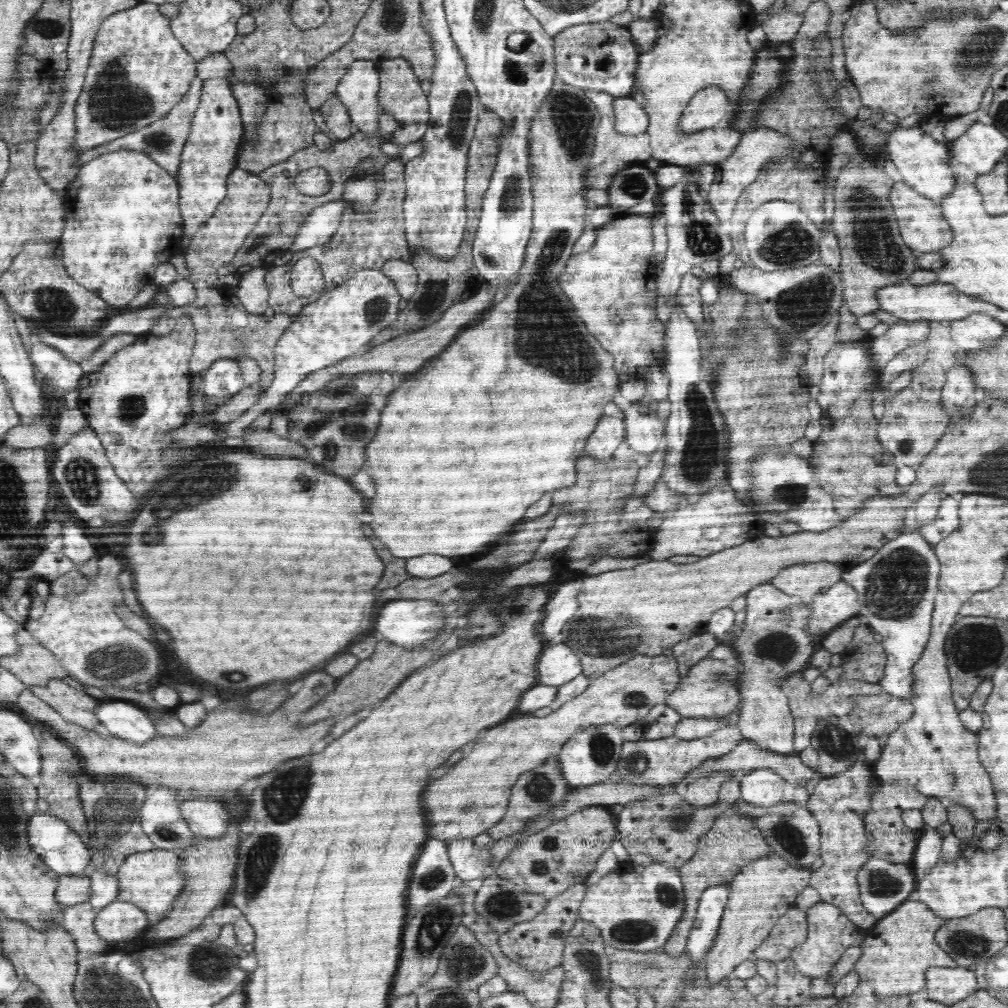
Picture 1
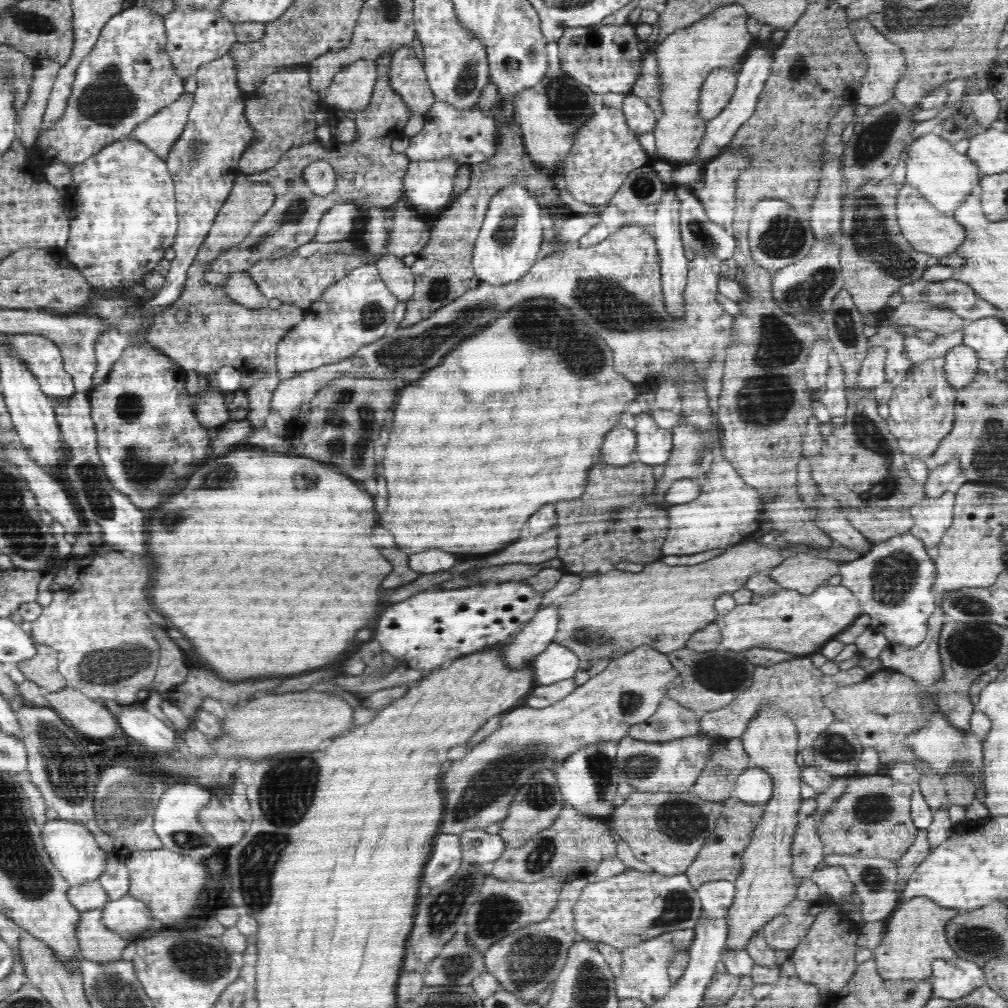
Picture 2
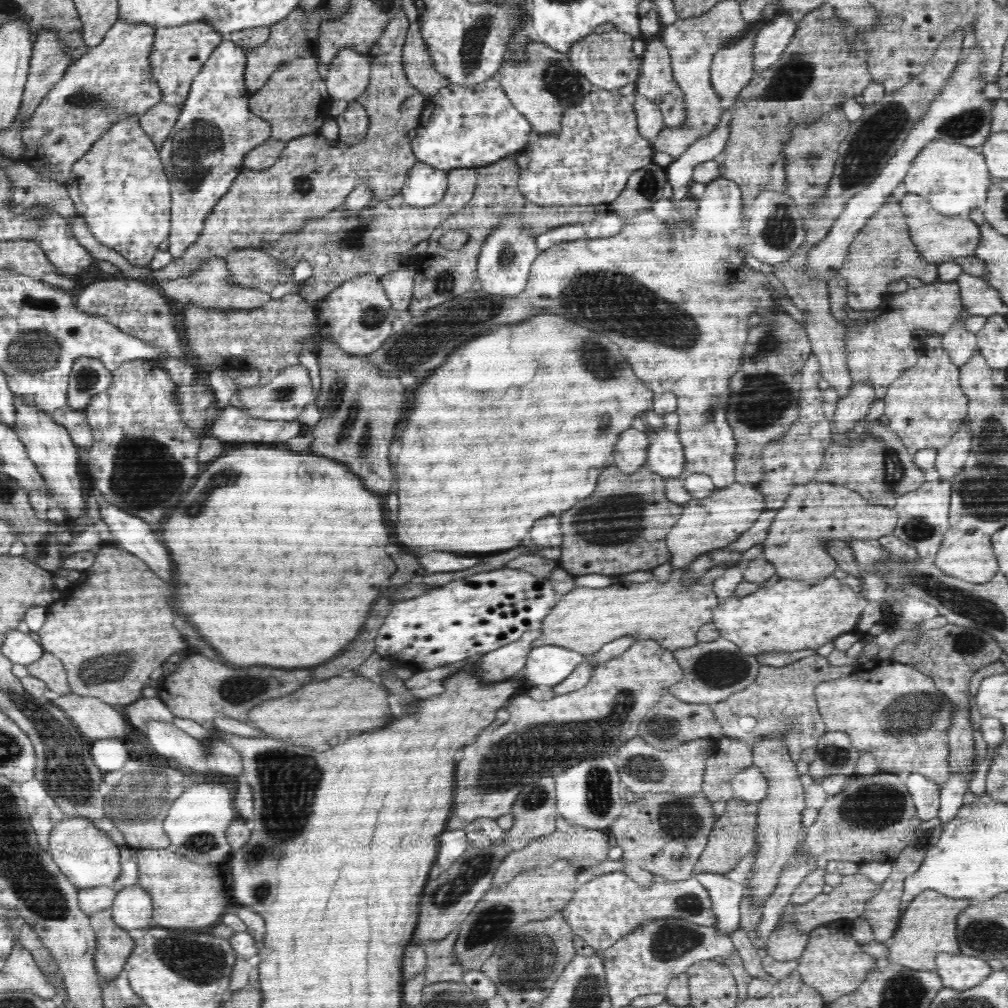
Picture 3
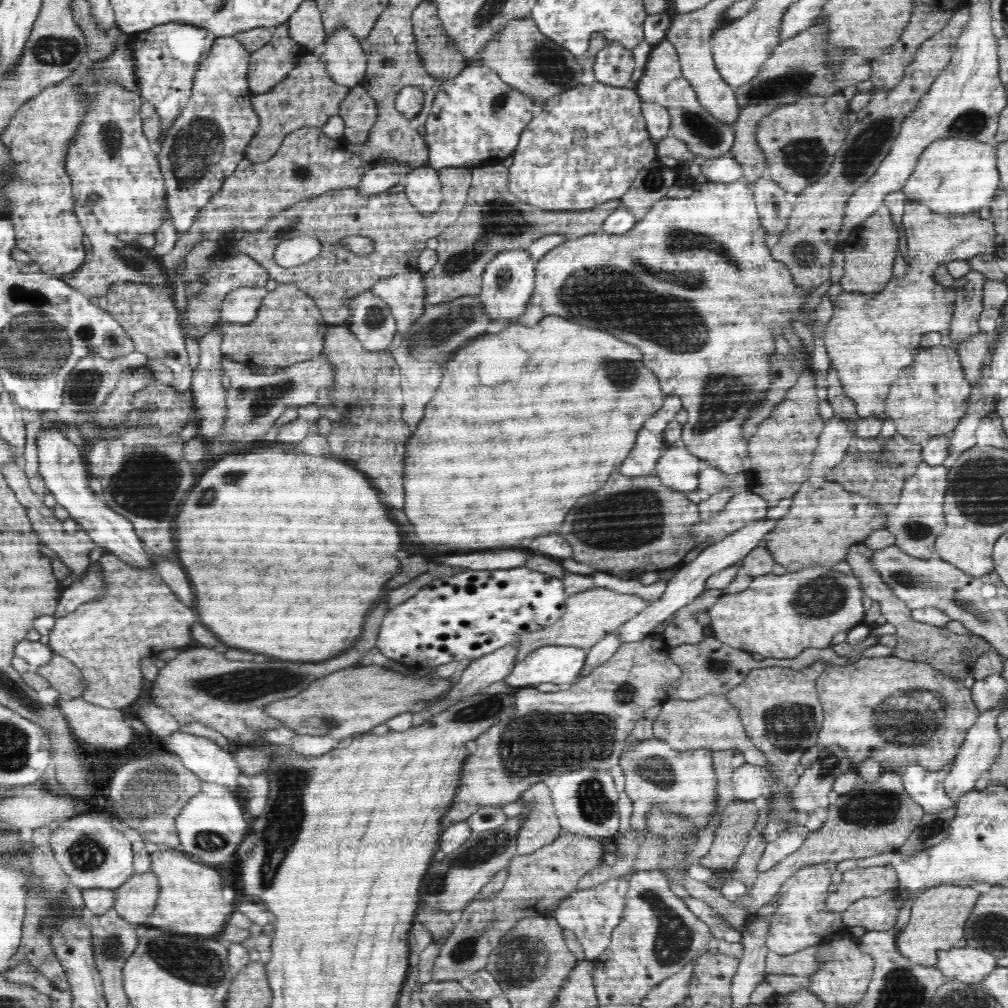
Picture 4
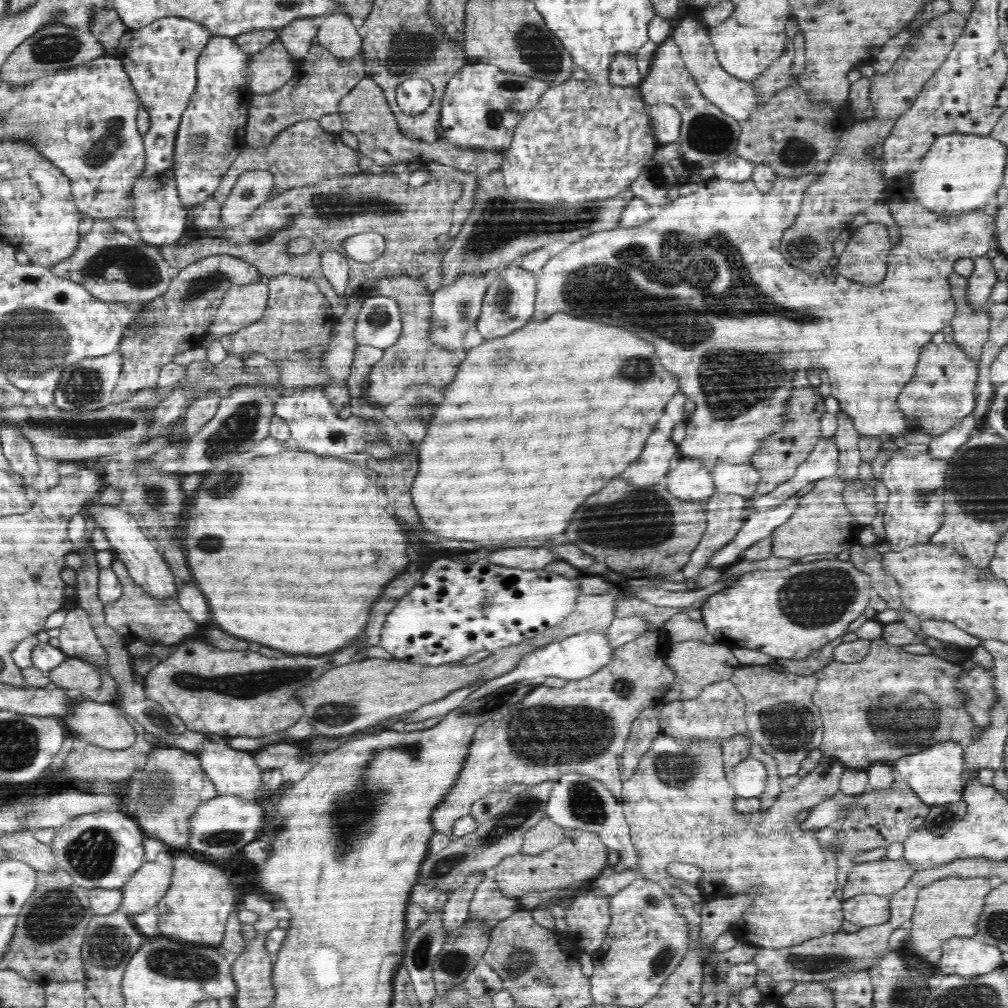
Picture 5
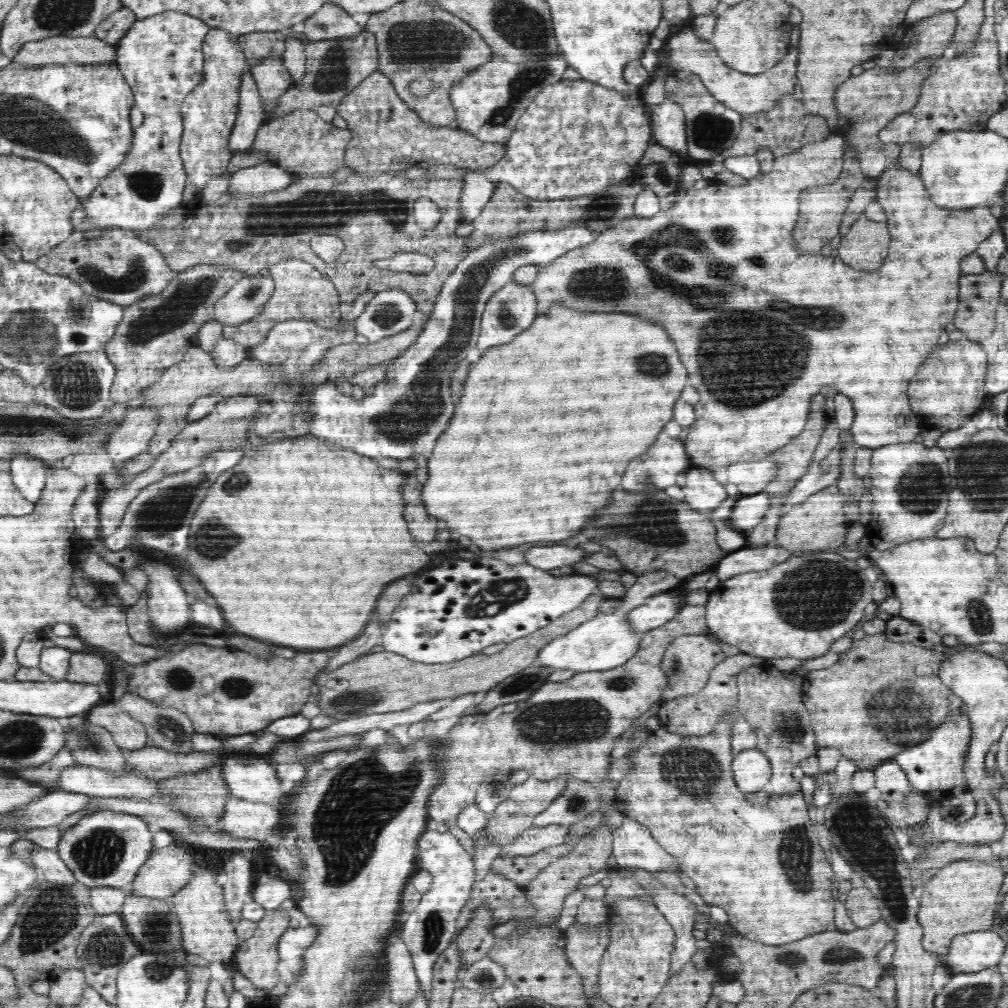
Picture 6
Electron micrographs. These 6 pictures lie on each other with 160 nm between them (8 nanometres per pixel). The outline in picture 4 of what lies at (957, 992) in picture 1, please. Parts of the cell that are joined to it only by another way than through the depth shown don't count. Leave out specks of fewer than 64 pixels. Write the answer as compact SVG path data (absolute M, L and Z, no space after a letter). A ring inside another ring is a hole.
M975 947L939 951L937 956L936 968L947 981L977 984L997 968L996 956Z

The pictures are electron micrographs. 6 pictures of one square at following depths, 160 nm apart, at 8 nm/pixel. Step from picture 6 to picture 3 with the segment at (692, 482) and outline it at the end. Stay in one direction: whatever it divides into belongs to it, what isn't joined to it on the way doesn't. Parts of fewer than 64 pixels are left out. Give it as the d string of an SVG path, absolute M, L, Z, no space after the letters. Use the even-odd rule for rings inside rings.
M656 429L655 439L648 445L646 464L644 468L668 478L683 479L686 476L684 469L684 449L677 431L674 429Z

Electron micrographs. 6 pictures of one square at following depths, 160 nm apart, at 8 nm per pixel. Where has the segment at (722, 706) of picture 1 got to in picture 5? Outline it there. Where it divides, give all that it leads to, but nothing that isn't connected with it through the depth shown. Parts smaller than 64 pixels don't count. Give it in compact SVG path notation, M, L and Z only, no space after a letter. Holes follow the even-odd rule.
M842 637L835 638L832 642L826 644L818 650L813 650L801 659L787 659L779 658L777 663L788 672L797 675L811 675L815 674L817 670L824 668L824 666L834 661L834 648L842 643ZM698 640L671 643L665 663L674 671L675 680L664 694L664 702L690 700L696 698L703 688L720 682L720 680L731 680L732 674L741 664L732 653L732 649L723 644L704 644Z

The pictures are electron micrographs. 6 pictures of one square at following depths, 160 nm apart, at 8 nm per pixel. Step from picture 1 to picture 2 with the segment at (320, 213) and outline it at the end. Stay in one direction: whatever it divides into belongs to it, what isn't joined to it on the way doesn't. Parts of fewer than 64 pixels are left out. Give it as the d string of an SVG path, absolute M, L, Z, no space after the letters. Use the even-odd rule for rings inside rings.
M338 203L320 218L313 241L318 244L348 239L349 234L359 226L359 206L354 203Z

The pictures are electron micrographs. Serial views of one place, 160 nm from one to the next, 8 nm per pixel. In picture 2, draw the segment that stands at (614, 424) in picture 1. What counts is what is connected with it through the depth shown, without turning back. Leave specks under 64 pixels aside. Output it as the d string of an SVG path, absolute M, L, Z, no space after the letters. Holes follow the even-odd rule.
M624 424L612 428L600 446L602 460L611 466L628 466L634 460L636 435Z

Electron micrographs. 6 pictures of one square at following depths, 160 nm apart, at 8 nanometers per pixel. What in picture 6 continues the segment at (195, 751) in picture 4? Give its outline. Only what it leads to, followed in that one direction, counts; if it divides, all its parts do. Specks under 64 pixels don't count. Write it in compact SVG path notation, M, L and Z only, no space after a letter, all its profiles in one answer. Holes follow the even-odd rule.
M232 755L219 764L219 769L232 797L252 802L278 805L282 796L291 794L284 794L284 791L280 789L282 781L280 781L278 774L276 774L275 767L268 764L266 760L260 760L260 758L256 757Z

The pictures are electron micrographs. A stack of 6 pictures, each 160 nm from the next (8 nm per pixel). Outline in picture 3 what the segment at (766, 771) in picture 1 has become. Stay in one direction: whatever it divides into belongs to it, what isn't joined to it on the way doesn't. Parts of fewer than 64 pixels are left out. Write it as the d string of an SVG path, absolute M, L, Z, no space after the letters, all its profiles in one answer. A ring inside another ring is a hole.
M754 764L741 770L731 780L736 797L748 802L760 802L768 796L768 783L764 773Z

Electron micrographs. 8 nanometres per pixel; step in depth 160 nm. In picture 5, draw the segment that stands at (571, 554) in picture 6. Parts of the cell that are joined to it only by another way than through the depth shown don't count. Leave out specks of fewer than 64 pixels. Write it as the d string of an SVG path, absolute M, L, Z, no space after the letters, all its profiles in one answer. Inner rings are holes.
M506 548L500 552L492 552L486 560L498 566L534 570L534 568L545 568L546 564L558 560L558 556L548 552L546 548Z

